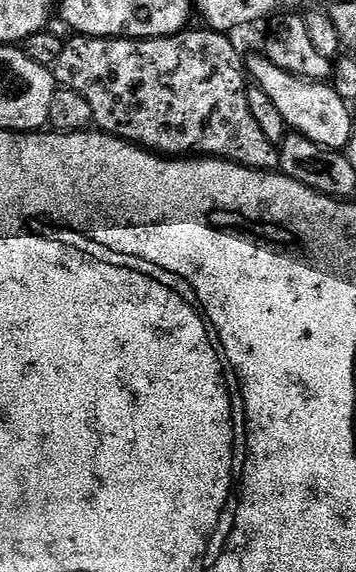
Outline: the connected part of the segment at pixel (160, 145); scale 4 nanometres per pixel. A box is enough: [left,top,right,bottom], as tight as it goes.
[54,30,280,172]

